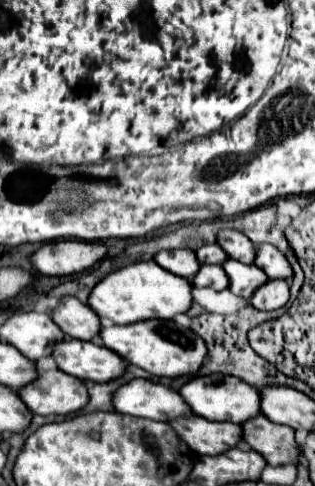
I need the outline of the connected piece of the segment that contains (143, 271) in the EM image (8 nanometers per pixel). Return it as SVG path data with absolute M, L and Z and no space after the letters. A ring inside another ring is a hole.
M156 261L132 263L106 275L92 289L88 305L104 321L112 321L114 325L128 325L146 319L174 319L192 307L192 283L190 279L164 271Z

